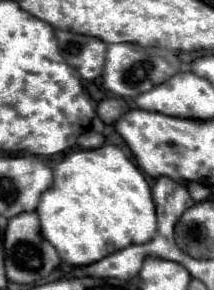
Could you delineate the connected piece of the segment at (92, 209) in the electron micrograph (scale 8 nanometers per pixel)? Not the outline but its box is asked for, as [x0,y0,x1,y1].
[36,145,156,265]

